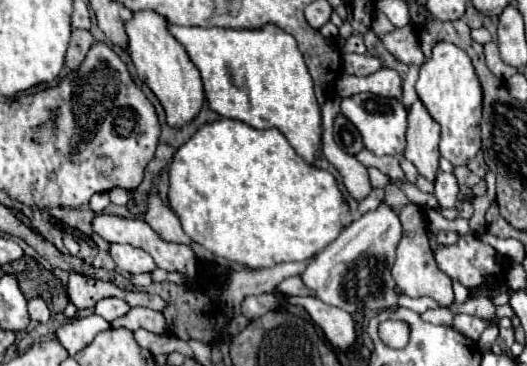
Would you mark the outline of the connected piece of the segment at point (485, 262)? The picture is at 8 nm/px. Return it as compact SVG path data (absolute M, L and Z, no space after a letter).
M462 235L458 243L436 249L434 261L440 271L464 287L496 285L504 281L502 259L494 247L486 245L476 235Z

